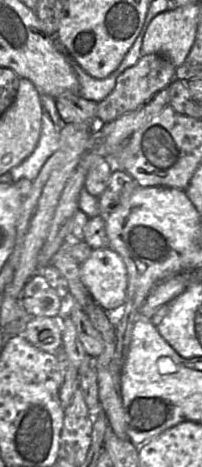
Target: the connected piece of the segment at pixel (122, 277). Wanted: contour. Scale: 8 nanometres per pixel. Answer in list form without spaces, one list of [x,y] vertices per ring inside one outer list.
[[[110,247],[93,249],[89,258],[80,264],[80,274],[93,299],[105,311],[125,303],[127,268],[122,257]]]

